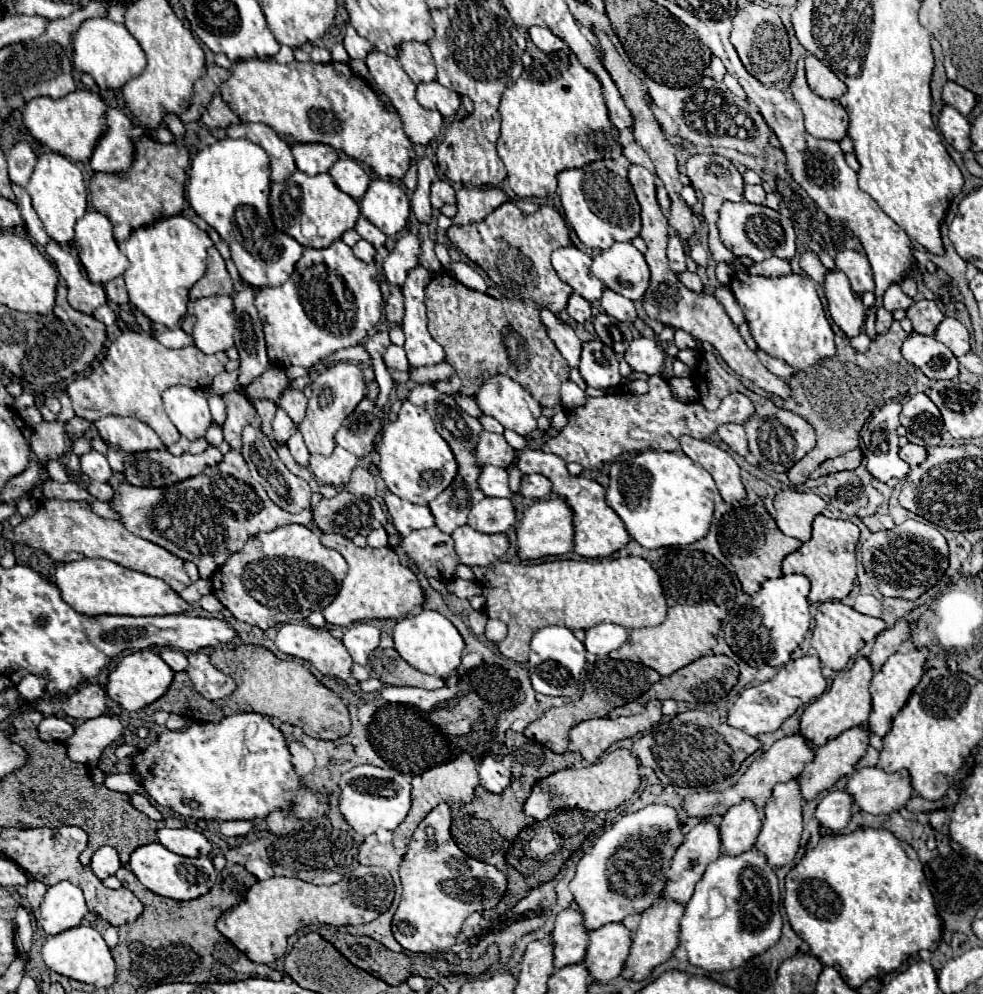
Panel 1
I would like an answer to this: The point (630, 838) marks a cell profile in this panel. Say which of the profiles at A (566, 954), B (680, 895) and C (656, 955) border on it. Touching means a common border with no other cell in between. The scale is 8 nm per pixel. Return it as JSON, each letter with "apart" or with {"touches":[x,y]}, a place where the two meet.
{"A":{"touches":[582,915]},"B":{"touches":[671,864]},"C":{"touches":[652,905]}}

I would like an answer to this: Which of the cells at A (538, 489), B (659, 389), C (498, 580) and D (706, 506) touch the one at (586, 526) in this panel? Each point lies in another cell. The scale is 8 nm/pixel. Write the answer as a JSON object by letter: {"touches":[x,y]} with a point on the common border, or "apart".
{"A":{"touches":[544,477]},"B":{"touches":[553,453]},"C":{"touches":[599,558]},"D":{"touches":[617,515]}}

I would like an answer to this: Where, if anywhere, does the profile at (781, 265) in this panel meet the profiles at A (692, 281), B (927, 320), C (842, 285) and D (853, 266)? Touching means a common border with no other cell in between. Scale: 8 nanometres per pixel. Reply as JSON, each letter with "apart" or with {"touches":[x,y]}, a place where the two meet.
{"A":"apart","B":"apart","C":"apart","D":"apart"}

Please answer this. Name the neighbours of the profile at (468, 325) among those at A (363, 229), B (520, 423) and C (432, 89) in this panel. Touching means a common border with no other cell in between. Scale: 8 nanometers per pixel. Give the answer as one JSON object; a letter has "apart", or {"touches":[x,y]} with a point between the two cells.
{"A":"apart","B":{"touches":[512,379]},"C":"apart"}

